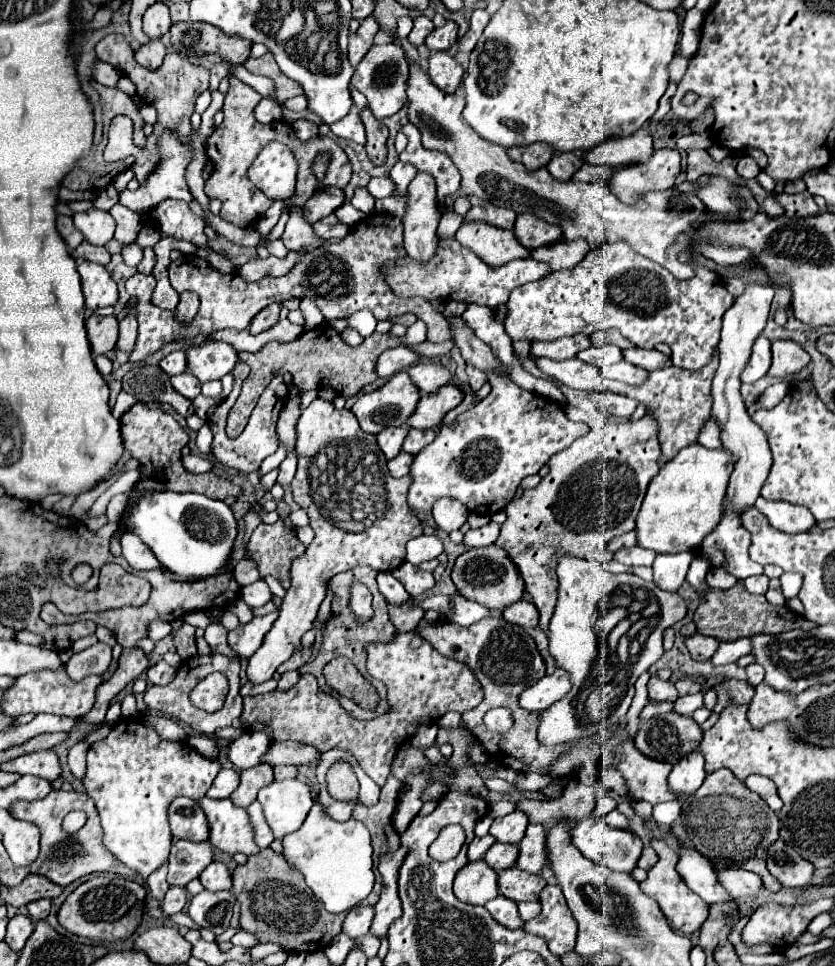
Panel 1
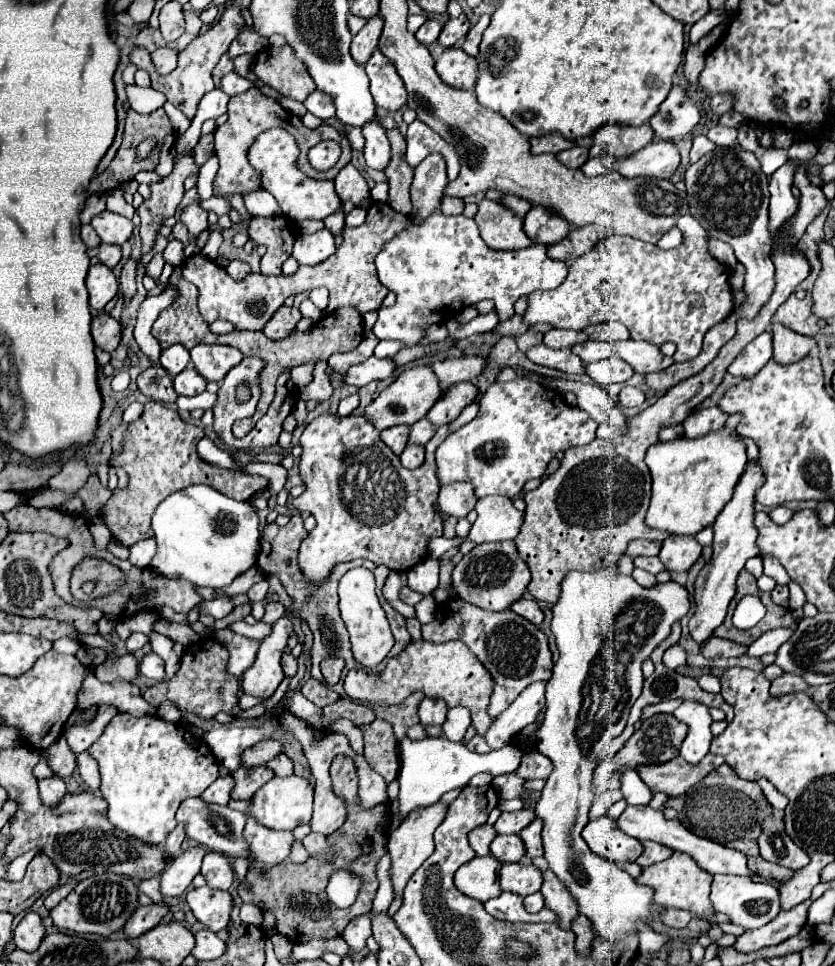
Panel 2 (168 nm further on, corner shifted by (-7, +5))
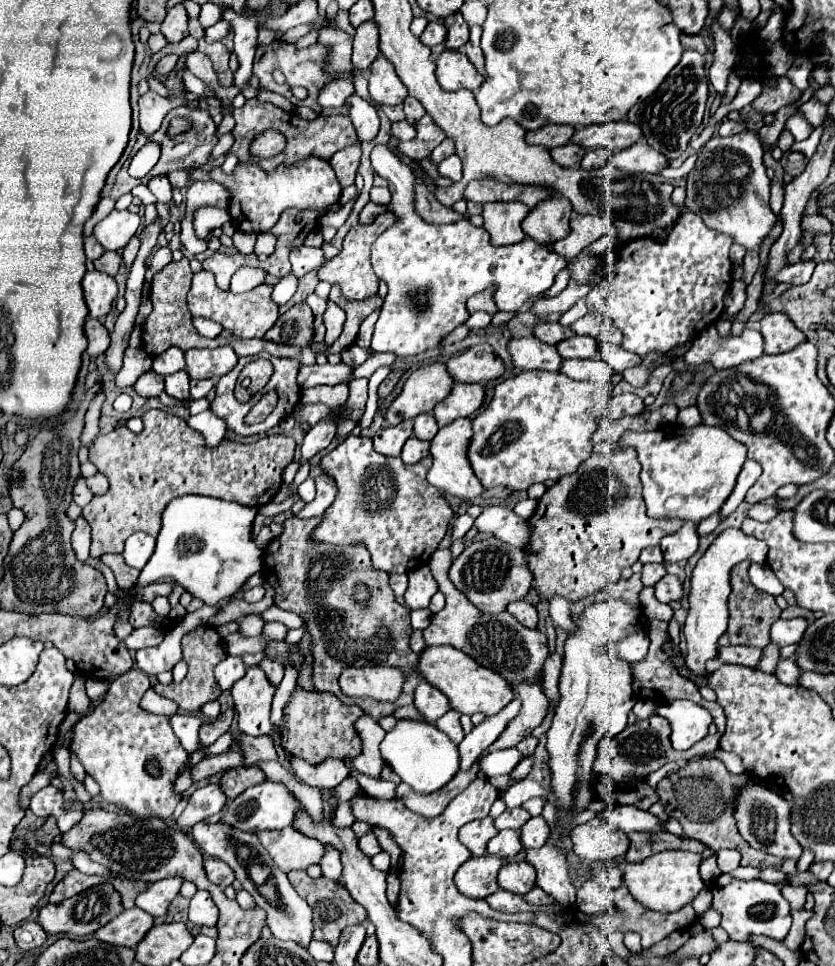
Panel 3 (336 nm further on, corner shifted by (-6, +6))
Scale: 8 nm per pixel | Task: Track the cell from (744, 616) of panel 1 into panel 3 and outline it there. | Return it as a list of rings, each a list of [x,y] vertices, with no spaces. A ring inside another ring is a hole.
[[[743,561],[731,571],[731,595],[729,595],[729,627],[725,635],[721,635],[721,645],[751,645],[763,649],[769,643],[769,629],[781,617],[781,609],[769,593],[763,593],[751,585],[747,575],[749,563]]]

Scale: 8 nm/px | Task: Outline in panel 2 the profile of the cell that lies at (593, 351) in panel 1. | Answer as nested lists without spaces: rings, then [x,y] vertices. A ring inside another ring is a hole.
[[[586,340],[578,346],[570,348],[582,362],[598,362],[612,356],[612,344],[602,340]]]

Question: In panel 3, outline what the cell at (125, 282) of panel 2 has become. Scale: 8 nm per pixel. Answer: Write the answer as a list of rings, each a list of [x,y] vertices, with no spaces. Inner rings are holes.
[[[131,237],[131,241],[127,243],[127,247],[123,249],[123,263],[125,263],[125,269],[129,271],[131,269],[131,263],[137,255],[137,249],[139,249],[139,239],[137,237]]]

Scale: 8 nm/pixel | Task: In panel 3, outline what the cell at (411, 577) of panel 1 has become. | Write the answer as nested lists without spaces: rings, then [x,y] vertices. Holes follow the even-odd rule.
[[[427,565],[413,569],[409,573],[409,589],[405,593],[405,601],[409,609],[423,609],[429,605],[431,597],[435,595],[437,585],[435,579],[431,577],[431,571]]]

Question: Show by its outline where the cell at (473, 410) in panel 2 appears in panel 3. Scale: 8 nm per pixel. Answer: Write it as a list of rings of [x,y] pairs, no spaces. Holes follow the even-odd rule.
[[[455,419],[449,425],[441,427],[439,433],[435,435],[435,439],[431,441],[431,457],[433,457],[433,465],[427,473],[427,481],[437,487],[439,491],[443,491],[445,497],[457,497],[459,501],[469,501],[473,503],[481,493],[483,493],[483,485],[479,483],[479,479],[475,477],[475,473],[471,471],[471,465],[467,461],[467,443],[471,439],[471,419]]]

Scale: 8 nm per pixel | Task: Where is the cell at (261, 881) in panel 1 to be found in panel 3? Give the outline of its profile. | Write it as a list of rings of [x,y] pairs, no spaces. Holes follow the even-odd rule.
[[[289,871],[287,873],[291,885],[295,887],[295,891],[311,905],[313,909],[313,921],[315,921],[315,933],[313,933],[313,939],[319,939],[319,941],[327,941],[331,943],[333,947],[337,945],[339,941],[339,935],[341,931],[347,927],[347,925],[357,925],[357,923],[363,923],[367,919],[367,911],[357,903],[353,901],[353,897],[347,893],[345,885],[339,883],[339,881],[331,881],[327,877],[317,877],[317,879],[311,879],[307,873],[303,871]]]

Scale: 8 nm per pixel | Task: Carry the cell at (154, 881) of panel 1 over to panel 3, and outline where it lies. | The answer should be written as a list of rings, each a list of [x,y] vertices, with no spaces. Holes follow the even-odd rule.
[[[209,783],[205,787],[195,789],[189,795],[187,809],[177,819],[177,827],[179,829],[191,829],[195,823],[219,813],[223,809],[225,801],[227,801],[227,797],[217,783]]]

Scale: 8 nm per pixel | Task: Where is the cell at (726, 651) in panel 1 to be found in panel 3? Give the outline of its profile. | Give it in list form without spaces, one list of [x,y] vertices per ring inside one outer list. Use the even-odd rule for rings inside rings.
[[[803,617],[787,619],[787,621],[781,619],[771,627],[771,643],[779,645],[779,647],[799,643],[799,639],[805,633],[805,629],[807,629],[807,621]]]

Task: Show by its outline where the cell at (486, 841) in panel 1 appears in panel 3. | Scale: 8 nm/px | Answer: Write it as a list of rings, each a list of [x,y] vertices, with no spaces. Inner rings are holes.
[[[491,817],[471,821],[459,829],[459,841],[471,851],[473,857],[481,857],[487,851],[487,843],[497,835]]]

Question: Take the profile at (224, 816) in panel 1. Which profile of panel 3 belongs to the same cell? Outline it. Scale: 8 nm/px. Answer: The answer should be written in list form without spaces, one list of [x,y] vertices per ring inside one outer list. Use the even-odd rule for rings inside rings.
[[[293,827],[263,831],[257,833],[257,839],[267,849],[275,865],[279,865],[285,873],[291,869],[305,869],[311,863],[319,863],[323,857],[323,843],[295,831]]]

